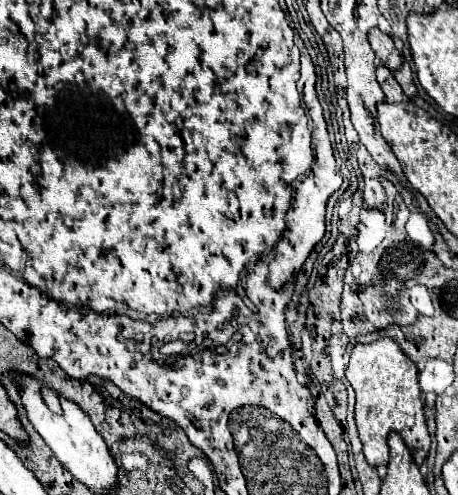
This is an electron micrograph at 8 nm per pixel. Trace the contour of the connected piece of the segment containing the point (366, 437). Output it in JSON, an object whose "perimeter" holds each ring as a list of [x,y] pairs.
{"perimeter":[[[394,340],[356,344],[350,354],[346,378],[356,392],[356,426],[368,464],[374,468],[388,464],[386,438],[390,432],[398,432],[412,452],[414,462],[422,466],[430,450],[430,434],[424,420],[424,400],[418,388],[416,364],[402,354]]]}

